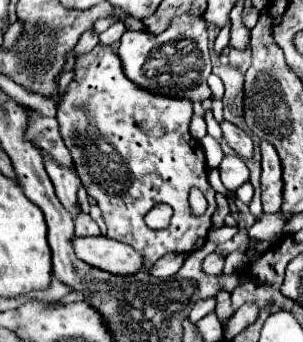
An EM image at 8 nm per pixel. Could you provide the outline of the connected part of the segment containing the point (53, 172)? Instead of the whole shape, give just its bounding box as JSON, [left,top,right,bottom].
[43,156,83,218]

